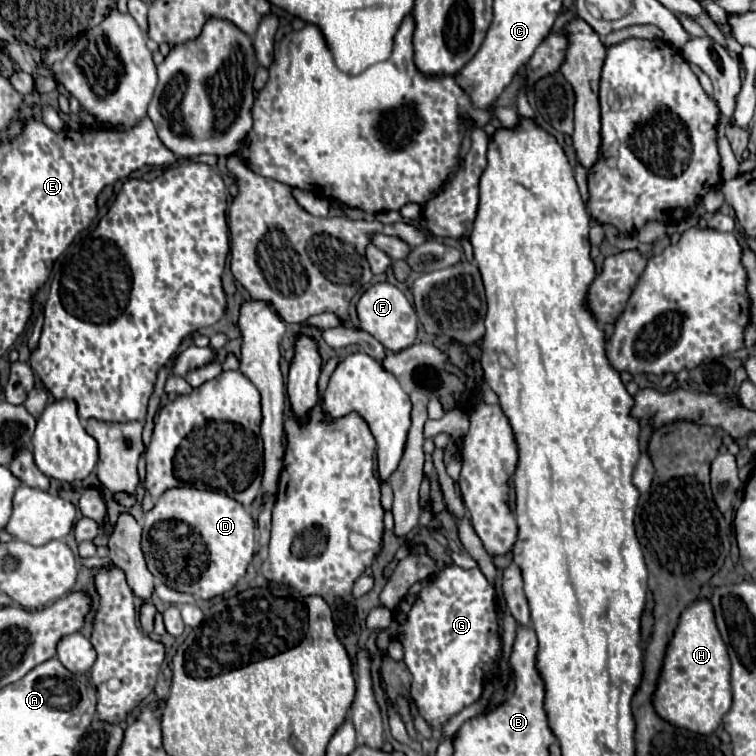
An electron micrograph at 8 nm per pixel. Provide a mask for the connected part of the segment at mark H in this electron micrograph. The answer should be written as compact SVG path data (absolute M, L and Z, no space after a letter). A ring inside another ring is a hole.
M697 601L689 605L675 627L675 633L667 645L657 689L653 693L653 707L657 715L675 727L685 727L693 733L709 735L721 723L725 711L731 707L729 687L729 655L727 647L715 625L711 603Z

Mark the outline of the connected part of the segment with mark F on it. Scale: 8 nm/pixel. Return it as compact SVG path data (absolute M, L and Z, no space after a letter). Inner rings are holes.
M375 283L371 285L357 301L357 317L361 321L361 329L371 333L387 351L403 351L413 345L417 335L417 315L411 301L391 283Z

